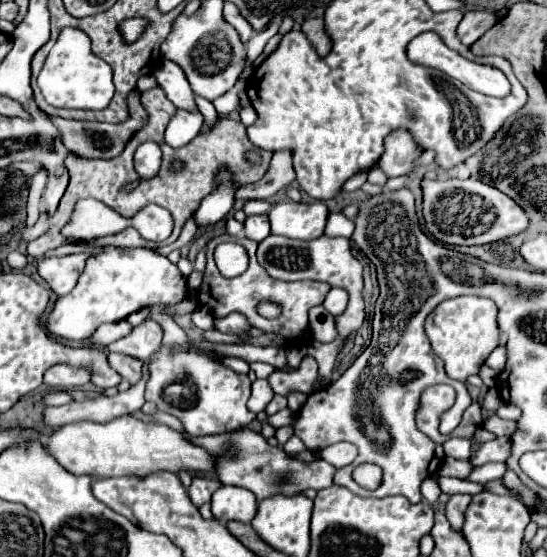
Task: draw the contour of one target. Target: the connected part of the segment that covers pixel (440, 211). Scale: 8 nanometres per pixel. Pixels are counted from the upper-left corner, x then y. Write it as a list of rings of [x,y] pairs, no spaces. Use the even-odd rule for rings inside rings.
[[[423,180],[423,220],[427,232],[451,246],[471,246],[497,242],[507,236],[519,234],[527,228],[527,214],[503,192],[481,180]]]

